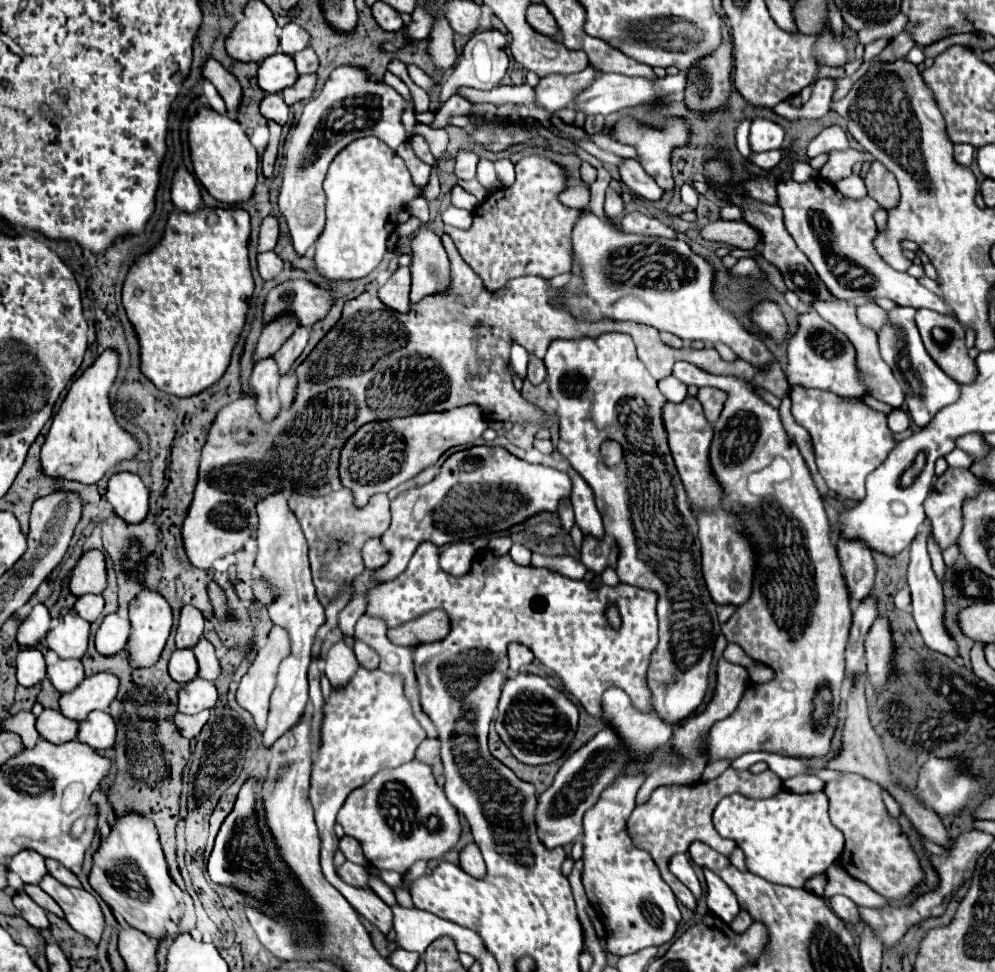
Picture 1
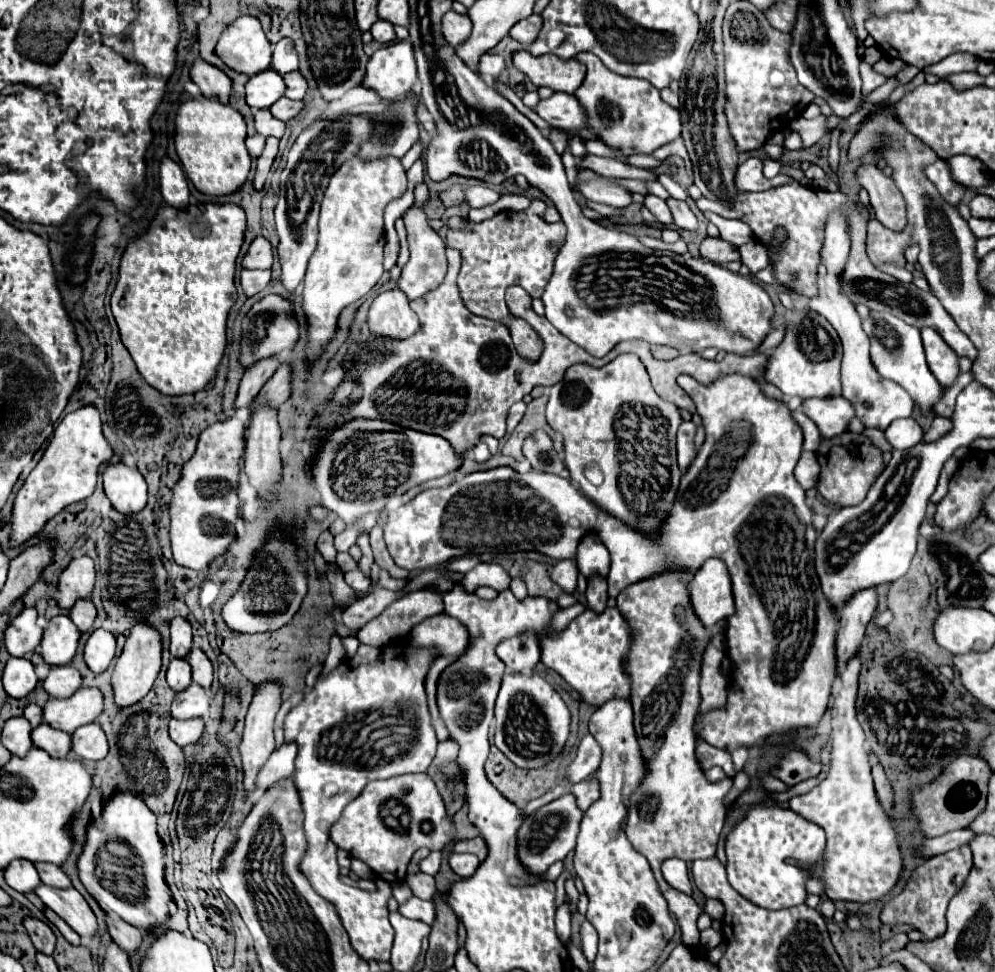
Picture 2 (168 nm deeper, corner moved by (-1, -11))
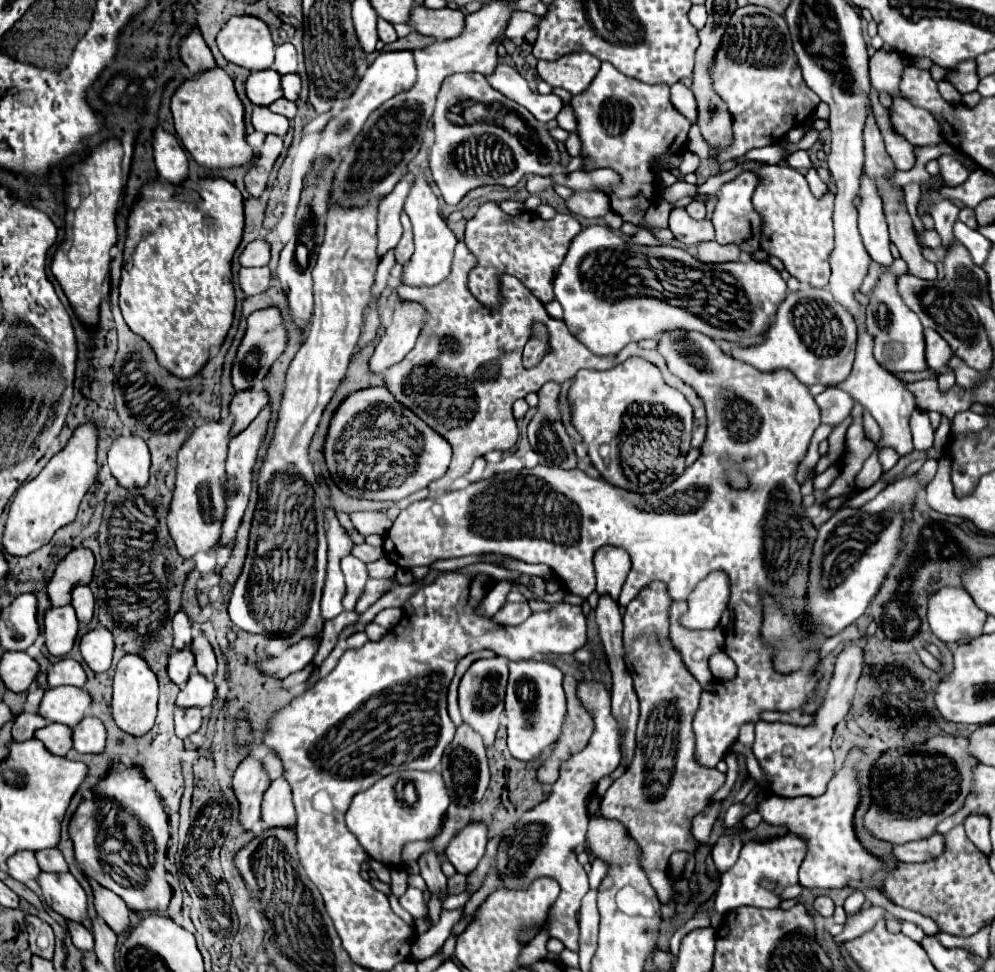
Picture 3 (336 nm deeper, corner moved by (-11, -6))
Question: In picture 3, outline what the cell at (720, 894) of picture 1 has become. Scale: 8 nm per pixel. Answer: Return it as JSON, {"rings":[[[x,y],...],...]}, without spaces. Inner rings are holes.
{"rings":[[[793,832],[771,838],[771,840],[747,840],[737,864],[721,874],[721,886],[717,888],[715,908],[725,914],[739,906],[757,906],[757,908],[779,908],[783,898],[775,890],[761,888],[761,880],[771,880],[775,888],[789,888],[799,882],[797,872],[807,854],[807,840],[797,838]]]}

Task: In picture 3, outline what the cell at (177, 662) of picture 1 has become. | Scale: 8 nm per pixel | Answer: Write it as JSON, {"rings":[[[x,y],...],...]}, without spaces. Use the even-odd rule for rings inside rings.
{"rings":[[[189,648],[187,650],[175,650],[169,654],[167,670],[169,670],[169,678],[177,686],[183,686],[189,680],[193,668],[195,668],[195,656]]]}

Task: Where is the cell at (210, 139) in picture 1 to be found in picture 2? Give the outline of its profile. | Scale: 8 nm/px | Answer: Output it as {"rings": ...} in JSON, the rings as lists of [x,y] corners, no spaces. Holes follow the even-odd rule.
{"rings":[[[199,97],[199,99],[187,99],[179,105],[177,117],[175,117],[175,149],[181,159],[181,165],[191,179],[191,183],[205,195],[211,197],[223,197],[233,191],[237,191],[243,181],[247,179],[247,173],[251,169],[251,157],[245,147],[245,121],[239,111],[235,111],[231,105],[221,103],[219,97]]]}

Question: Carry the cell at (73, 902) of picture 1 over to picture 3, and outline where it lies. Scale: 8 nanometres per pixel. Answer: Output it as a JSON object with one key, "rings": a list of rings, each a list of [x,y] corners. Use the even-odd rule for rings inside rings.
{"rings":[[[41,872],[37,882],[43,890],[43,900],[47,906],[51,906],[55,912],[69,920],[83,922],[83,918],[87,916],[87,894],[73,878],[73,874]]]}

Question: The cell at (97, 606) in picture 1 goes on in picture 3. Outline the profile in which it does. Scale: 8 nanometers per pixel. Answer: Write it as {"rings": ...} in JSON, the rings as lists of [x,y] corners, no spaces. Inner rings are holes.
{"rings":[[[89,586],[75,588],[73,590],[73,602],[71,602],[71,606],[75,608],[79,622],[89,624],[91,618],[93,618],[93,606],[95,606],[95,598],[93,598],[91,588]]]}

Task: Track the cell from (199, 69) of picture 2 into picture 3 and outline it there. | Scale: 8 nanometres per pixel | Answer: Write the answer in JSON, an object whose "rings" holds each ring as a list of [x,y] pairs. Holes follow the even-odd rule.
{"rings":[[[193,30],[183,42],[181,42],[181,60],[185,62],[185,66],[189,68],[189,72],[193,76],[215,68],[215,58],[209,50],[209,46],[205,44],[203,36],[199,30]]]}

